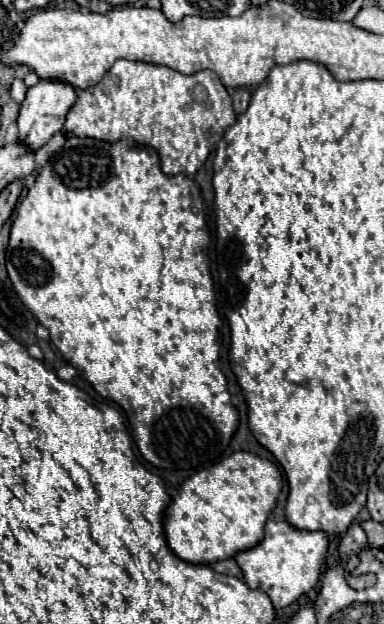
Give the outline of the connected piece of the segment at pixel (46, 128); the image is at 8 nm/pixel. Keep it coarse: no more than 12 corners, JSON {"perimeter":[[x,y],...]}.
{"perimeter":[[64,82],[28,88],[18,142],[38,152],[76,102]]}

